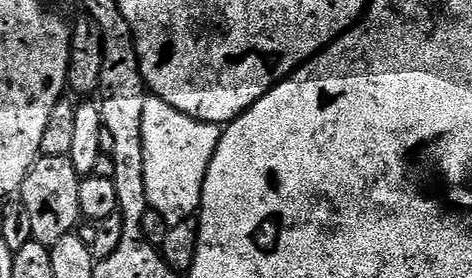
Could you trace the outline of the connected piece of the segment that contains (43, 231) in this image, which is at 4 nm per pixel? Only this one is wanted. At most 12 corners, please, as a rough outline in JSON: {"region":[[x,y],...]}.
{"region":[[40,155],[21,189],[32,239],[53,245],[80,227],[67,156]]}

